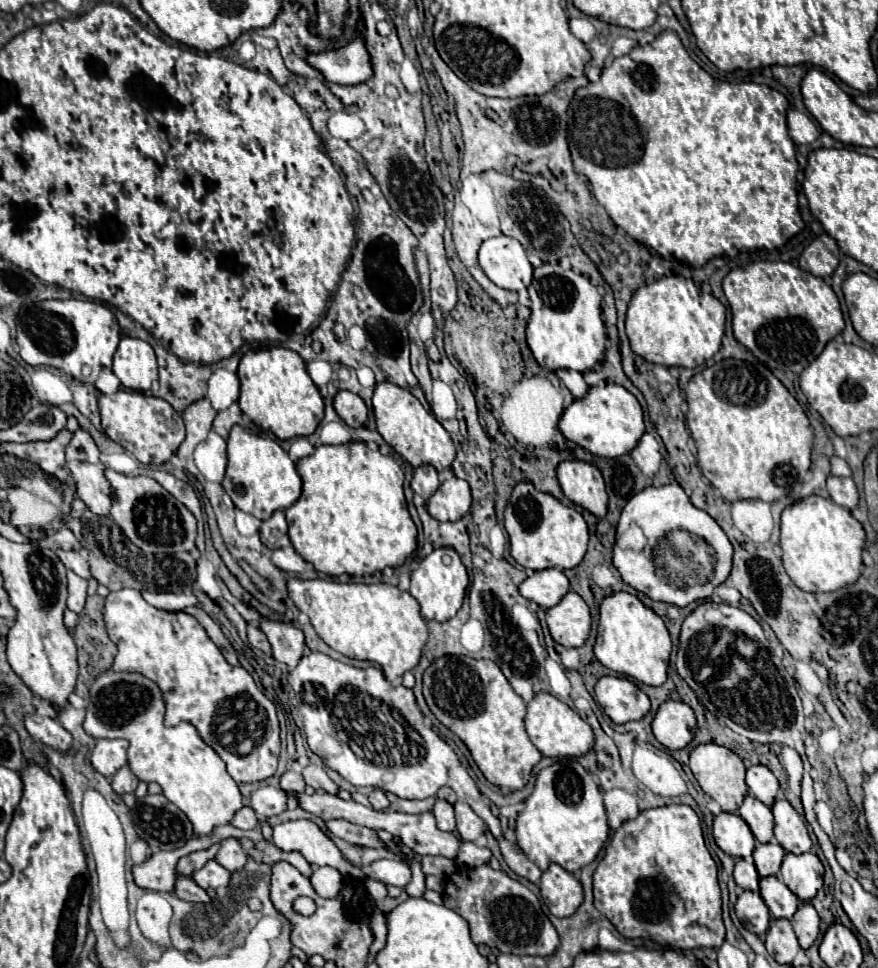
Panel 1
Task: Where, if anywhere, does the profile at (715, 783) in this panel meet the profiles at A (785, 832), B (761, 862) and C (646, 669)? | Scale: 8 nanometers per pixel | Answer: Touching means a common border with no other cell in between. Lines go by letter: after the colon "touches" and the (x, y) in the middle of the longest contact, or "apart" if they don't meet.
A: apart
B: apart
C: apart

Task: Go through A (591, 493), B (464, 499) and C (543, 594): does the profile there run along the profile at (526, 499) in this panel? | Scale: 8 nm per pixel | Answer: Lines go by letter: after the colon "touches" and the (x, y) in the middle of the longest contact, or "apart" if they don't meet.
A: touches (576, 506)
B: apart
C: touches (549, 568)

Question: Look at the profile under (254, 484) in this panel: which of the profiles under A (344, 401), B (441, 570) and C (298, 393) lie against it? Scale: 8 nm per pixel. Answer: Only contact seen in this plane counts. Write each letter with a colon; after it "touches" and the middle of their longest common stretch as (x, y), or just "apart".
A: apart
B: apart
C: touches (272, 436)

